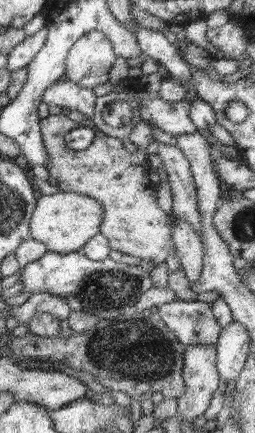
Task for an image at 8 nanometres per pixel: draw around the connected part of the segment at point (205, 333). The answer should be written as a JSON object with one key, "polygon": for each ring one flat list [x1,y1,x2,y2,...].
{"polygon":[[173,300,161,305,161,322,166,325,179,343,190,346,216,344,222,333,210,304,200,301]]}

